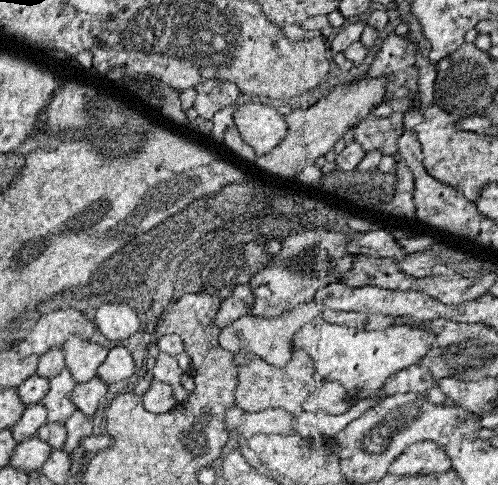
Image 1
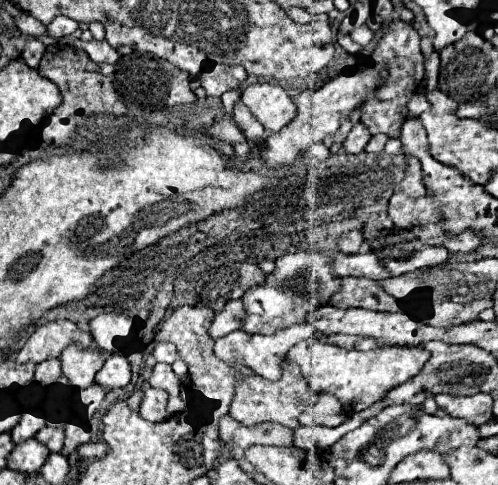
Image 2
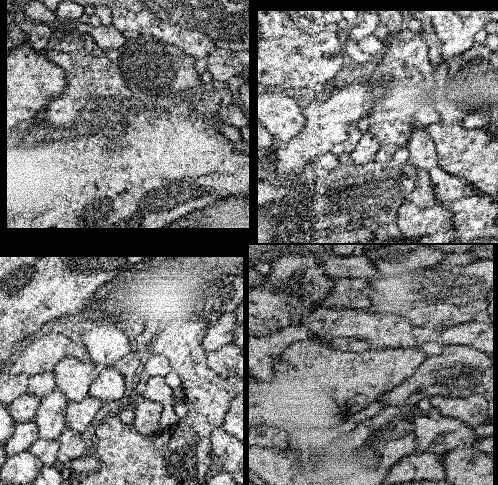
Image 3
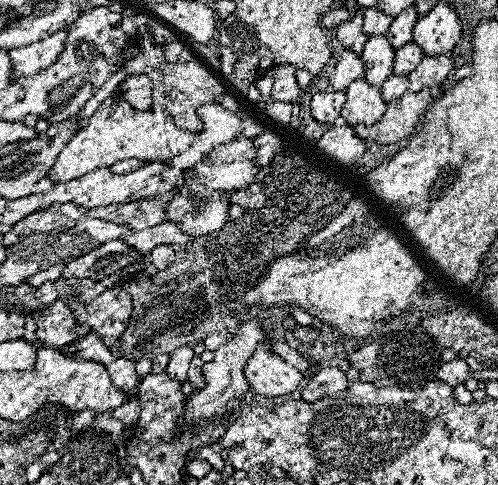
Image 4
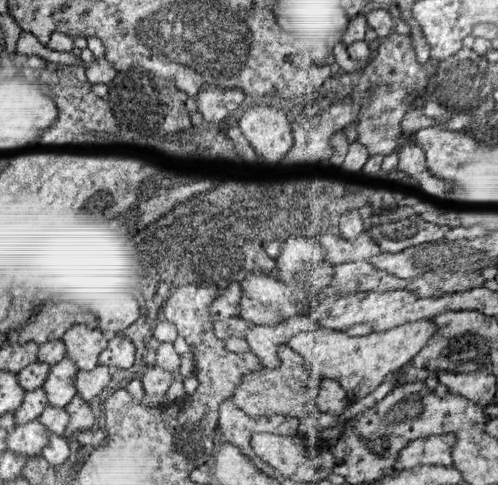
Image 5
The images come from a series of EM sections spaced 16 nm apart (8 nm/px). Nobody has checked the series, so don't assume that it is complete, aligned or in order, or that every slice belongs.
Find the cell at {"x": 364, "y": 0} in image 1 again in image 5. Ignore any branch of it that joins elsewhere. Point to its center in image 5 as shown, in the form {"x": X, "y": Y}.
{"x": 354, "y": 2}

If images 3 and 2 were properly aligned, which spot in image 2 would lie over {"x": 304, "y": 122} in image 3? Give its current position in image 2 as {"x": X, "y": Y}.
{"x": 295, "y": 111}

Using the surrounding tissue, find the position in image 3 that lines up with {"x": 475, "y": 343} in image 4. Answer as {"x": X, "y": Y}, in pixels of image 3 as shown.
{"x": 83, "y": 58}

